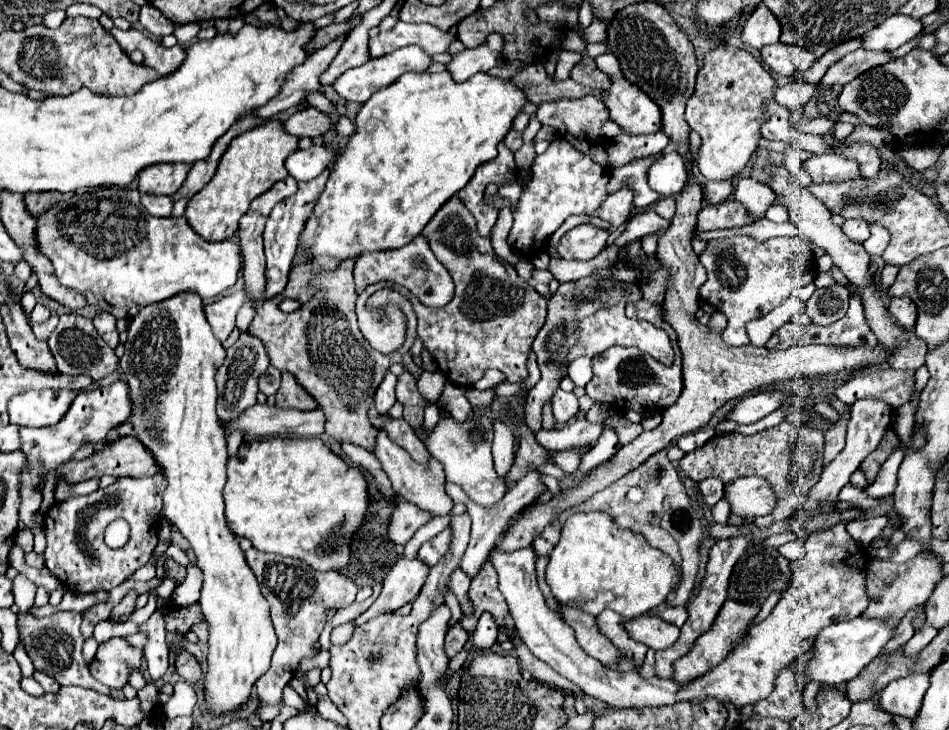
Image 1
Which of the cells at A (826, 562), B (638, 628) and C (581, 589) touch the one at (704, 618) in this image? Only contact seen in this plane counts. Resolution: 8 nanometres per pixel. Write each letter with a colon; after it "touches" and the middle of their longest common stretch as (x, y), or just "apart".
A: touches (663, 678)
B: touches (673, 643)
C: apart

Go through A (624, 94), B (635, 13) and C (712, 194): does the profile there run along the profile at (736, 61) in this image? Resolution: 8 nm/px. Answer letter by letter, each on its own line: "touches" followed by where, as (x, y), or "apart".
A: apart
B: touches (688, 99)
C: touches (721, 180)

